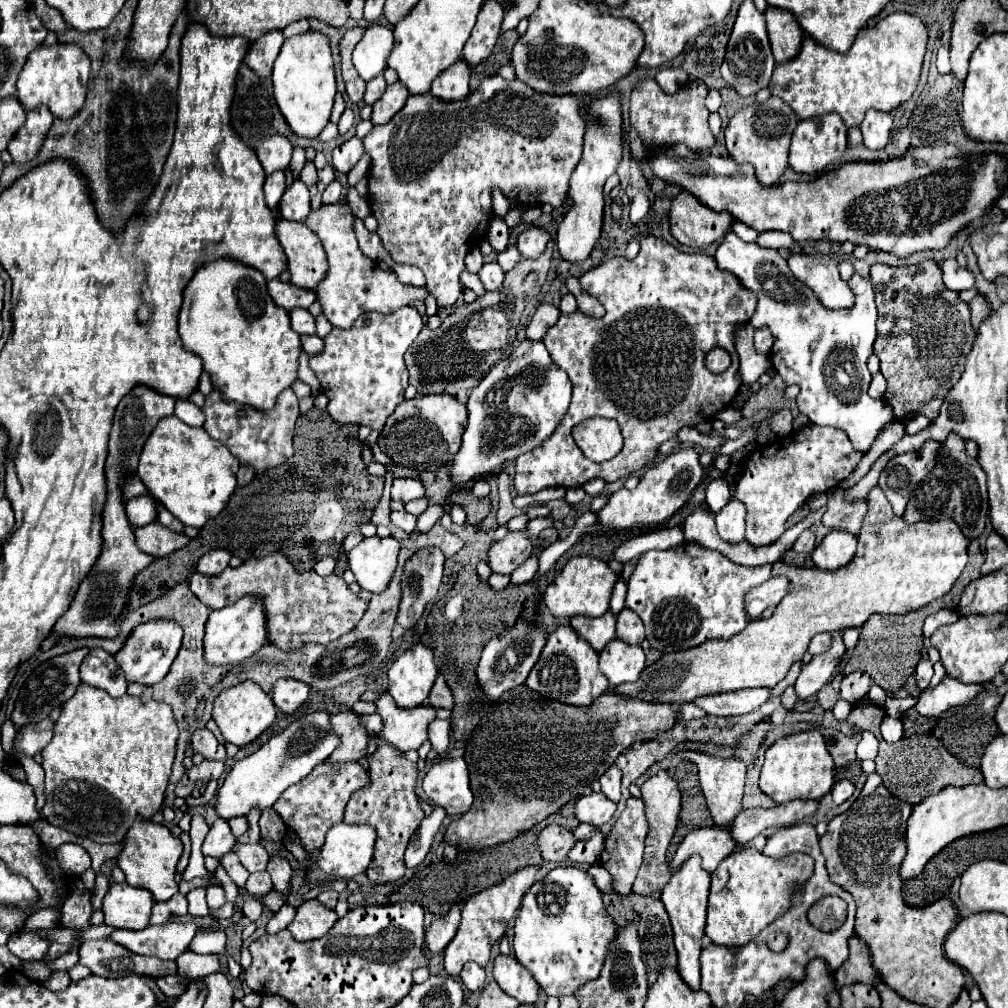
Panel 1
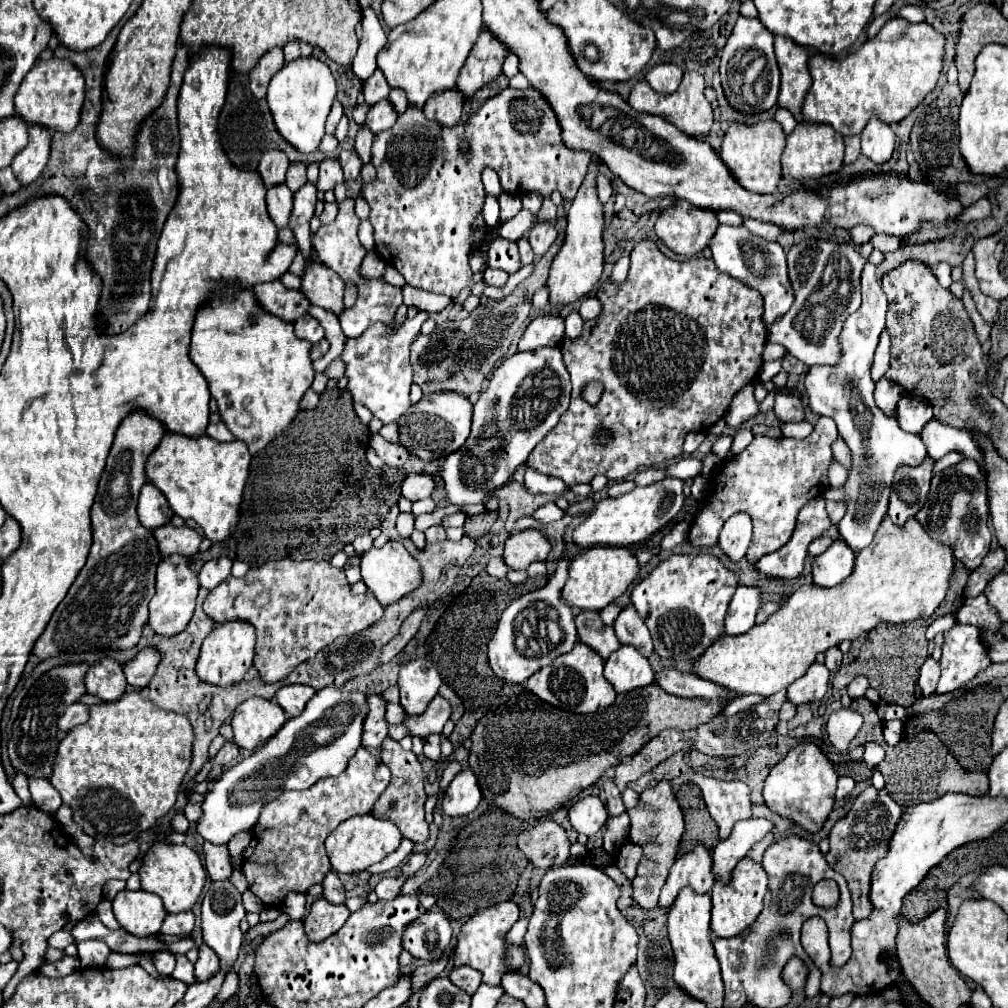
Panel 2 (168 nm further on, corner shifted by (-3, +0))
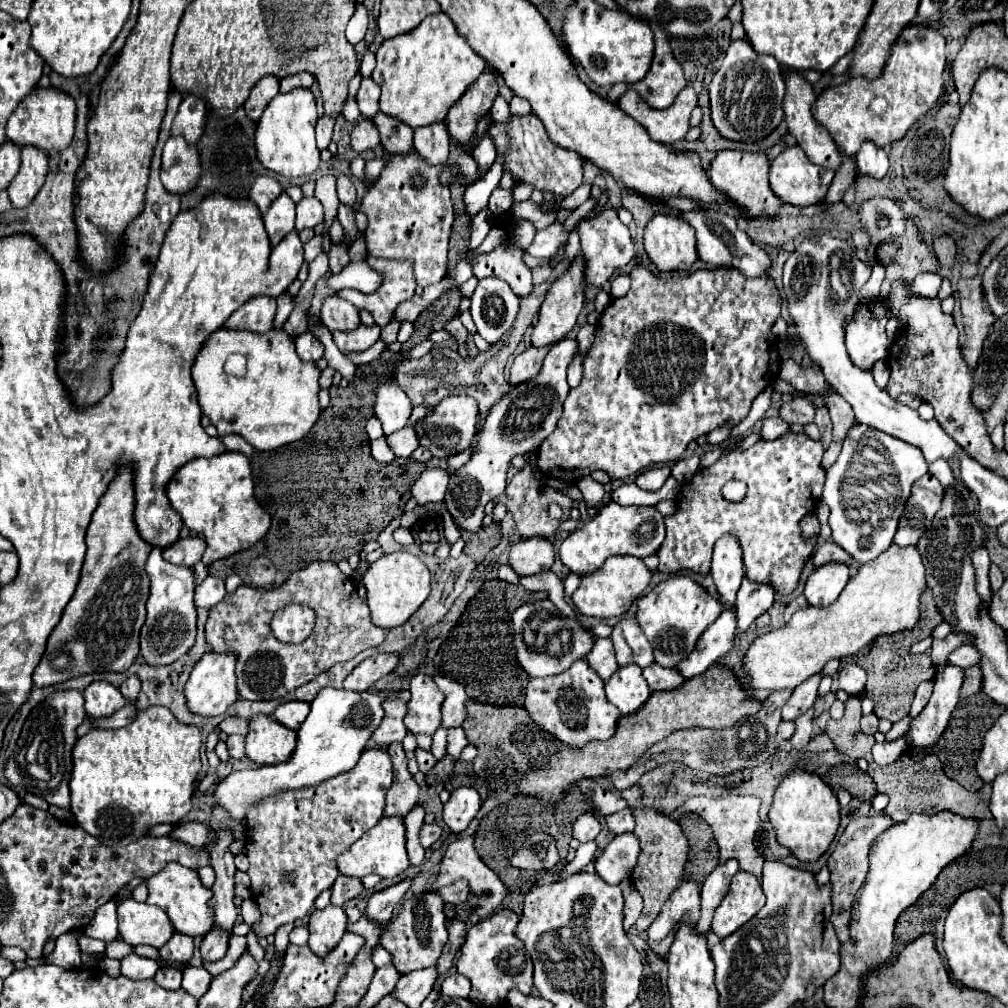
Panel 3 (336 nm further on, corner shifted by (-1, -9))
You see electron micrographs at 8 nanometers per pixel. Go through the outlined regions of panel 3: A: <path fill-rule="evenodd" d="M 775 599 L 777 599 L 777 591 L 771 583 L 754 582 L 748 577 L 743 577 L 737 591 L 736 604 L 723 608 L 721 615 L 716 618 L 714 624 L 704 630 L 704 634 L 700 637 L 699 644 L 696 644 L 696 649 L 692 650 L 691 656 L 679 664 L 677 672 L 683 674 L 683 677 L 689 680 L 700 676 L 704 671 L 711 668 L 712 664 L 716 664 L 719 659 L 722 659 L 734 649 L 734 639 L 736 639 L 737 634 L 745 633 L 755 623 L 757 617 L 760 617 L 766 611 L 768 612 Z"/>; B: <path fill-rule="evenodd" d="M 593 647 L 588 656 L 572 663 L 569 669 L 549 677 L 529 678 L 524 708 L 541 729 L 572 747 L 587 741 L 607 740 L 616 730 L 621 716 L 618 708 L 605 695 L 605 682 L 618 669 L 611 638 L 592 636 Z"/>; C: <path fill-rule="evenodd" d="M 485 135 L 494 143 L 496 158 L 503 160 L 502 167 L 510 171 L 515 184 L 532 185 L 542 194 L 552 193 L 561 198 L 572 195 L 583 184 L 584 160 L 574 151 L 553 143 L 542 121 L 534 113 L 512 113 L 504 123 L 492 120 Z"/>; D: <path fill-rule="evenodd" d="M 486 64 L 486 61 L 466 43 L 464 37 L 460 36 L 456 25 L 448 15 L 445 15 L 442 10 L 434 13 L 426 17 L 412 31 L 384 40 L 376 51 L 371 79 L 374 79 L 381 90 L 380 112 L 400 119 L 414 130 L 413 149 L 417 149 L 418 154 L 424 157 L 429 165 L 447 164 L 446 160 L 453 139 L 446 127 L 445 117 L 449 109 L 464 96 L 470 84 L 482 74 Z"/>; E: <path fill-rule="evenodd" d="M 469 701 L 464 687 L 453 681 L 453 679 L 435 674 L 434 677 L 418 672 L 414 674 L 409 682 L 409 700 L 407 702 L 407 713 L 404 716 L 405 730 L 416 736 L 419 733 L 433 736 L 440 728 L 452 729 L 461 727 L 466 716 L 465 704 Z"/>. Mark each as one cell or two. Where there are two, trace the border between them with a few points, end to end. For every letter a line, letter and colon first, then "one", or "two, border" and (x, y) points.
A: two, border (735, 605), (737, 619), (739, 632)
B: two, border (585, 658), (589, 666), (604, 682)
C: one
D: two, border (444, 121), (437, 120), (412, 129)
E: two, border (433, 677), (435, 685), (443, 695), (443, 701), (440, 706), (440, 726)

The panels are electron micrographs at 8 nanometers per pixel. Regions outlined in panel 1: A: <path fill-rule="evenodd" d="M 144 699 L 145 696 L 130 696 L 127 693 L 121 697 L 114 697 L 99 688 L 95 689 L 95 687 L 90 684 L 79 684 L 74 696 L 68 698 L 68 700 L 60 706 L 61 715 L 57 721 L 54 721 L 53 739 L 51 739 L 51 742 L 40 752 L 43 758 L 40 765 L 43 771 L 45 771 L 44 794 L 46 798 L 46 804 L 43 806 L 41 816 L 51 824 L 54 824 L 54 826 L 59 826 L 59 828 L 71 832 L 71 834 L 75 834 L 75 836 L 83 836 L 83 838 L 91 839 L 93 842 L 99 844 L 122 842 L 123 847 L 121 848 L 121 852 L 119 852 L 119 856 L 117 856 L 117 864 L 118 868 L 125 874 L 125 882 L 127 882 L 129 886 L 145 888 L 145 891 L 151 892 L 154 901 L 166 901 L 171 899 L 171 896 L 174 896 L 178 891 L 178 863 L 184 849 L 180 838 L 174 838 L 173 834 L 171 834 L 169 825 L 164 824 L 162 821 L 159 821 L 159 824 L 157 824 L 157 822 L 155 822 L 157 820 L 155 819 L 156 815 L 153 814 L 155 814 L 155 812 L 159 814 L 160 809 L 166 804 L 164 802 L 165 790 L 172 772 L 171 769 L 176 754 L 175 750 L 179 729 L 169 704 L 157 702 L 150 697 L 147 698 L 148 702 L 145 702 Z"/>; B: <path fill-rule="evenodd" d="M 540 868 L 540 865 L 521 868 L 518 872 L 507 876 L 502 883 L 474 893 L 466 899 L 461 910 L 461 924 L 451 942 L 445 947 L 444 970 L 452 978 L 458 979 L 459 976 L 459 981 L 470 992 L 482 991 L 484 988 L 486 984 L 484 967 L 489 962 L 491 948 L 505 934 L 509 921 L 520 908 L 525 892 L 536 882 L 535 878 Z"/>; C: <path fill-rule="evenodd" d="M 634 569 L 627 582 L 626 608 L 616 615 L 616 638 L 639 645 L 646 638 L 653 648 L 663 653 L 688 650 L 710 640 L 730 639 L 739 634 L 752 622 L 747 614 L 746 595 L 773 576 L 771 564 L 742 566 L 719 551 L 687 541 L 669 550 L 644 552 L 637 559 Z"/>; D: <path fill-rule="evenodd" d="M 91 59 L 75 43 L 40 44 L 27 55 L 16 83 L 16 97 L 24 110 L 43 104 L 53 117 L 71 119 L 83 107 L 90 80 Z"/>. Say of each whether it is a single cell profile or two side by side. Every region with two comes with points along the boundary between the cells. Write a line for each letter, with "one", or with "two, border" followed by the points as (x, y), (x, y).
A: two, border (154, 818), (137, 817), (128, 828), (122, 841)
B: two, border (484, 966), (476, 962), (467, 962), (461, 968), (460, 976)
C: two, border (626, 608), (630, 607), (638, 615), (645, 629), (646, 637)
D: one

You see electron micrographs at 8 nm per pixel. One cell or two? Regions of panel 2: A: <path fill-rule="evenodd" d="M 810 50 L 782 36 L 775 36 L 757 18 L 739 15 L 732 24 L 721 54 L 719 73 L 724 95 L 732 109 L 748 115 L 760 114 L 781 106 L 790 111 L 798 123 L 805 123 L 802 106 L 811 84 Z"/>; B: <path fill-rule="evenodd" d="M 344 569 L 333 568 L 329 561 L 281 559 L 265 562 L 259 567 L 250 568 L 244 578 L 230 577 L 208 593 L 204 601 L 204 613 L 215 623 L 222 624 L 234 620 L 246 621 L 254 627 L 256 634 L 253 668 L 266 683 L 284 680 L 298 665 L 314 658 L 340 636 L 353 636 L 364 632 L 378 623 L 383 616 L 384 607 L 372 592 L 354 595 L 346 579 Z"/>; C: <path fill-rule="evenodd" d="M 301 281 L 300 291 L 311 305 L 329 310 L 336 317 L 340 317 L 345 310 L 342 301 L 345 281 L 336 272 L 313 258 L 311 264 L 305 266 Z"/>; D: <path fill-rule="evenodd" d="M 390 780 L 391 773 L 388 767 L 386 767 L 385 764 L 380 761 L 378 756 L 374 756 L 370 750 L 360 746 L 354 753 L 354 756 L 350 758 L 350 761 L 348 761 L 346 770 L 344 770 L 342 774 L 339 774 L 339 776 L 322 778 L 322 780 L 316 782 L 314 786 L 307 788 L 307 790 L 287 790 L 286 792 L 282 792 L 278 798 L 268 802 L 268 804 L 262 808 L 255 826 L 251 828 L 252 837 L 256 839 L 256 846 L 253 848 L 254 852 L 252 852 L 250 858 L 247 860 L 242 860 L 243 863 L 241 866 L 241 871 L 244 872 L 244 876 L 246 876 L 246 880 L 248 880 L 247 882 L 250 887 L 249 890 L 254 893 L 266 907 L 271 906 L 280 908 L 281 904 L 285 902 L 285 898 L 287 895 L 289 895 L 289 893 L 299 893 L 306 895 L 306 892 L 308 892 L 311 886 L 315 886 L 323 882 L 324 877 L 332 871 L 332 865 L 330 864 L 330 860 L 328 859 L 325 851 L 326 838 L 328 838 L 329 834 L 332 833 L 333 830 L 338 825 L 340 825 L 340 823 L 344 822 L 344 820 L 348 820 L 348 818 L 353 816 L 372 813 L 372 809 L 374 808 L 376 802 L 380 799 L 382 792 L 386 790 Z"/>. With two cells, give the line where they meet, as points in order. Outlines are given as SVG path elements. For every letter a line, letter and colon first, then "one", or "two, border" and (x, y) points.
A: two, border (775, 37), (773, 40), (774, 56), (780, 72), (777, 104)
B: one
C: one
D: one

